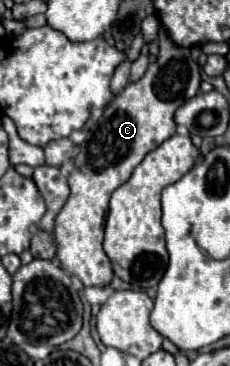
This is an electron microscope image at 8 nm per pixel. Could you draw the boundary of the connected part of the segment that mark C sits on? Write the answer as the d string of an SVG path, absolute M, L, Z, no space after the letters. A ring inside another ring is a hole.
M159 25L159 55L155 63L149 63L145 75L129 83L121 93L113 97L113 101L105 107L103 117L97 123L97 129L93 131L91 139L87 141L87 155L85 155L85 165L75 167L69 175L69 189L71 195L61 209L61 213L55 219L55 243L57 243L57 257L61 261L61 267L67 269L69 273L77 275L81 283L87 285L107 285L113 277L111 261L103 251L103 227L105 227L105 217L109 209L109 197L111 193L123 185L133 169L143 161L147 153L157 149L163 141L167 141L171 135L175 135L175 109L179 109L187 99L195 97L199 91L201 75L199 75L199 65L191 59L191 53L187 47L175 45L173 39L167 35L167 31Z

